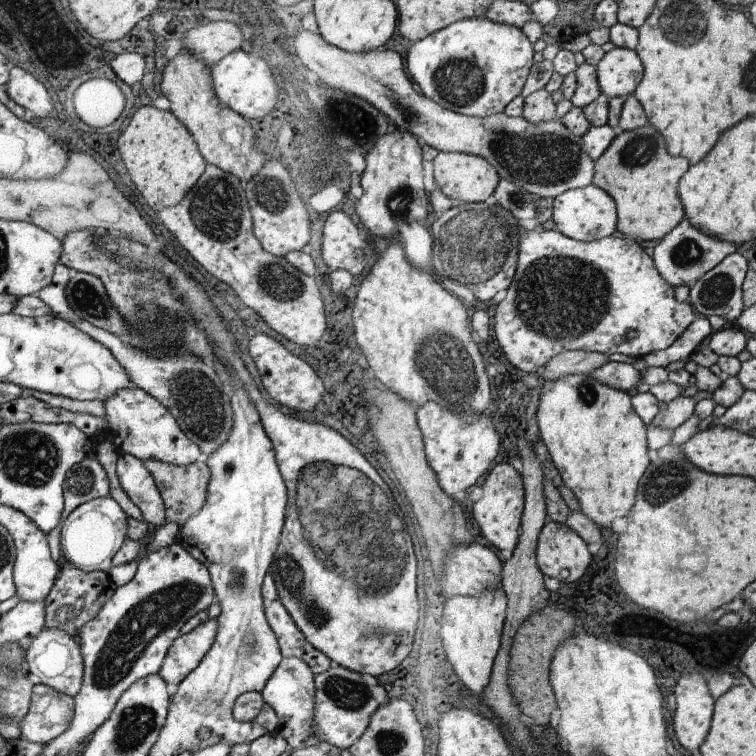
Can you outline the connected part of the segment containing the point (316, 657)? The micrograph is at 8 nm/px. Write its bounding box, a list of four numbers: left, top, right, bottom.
[266,598,331,675]

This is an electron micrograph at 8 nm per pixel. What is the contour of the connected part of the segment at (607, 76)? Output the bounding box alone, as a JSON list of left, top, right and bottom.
[596,47,643,98]

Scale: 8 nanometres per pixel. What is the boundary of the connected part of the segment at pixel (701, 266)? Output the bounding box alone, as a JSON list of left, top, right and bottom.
[652,218,738,286]

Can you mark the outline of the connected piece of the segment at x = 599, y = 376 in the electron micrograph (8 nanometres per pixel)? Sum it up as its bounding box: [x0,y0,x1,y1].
[590,361,640,392]

